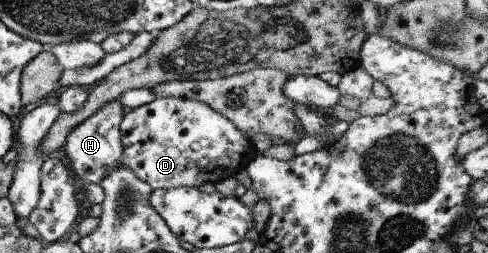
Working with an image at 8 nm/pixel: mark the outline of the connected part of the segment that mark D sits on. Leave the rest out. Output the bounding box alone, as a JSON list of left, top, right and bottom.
[121,97,250,191]

